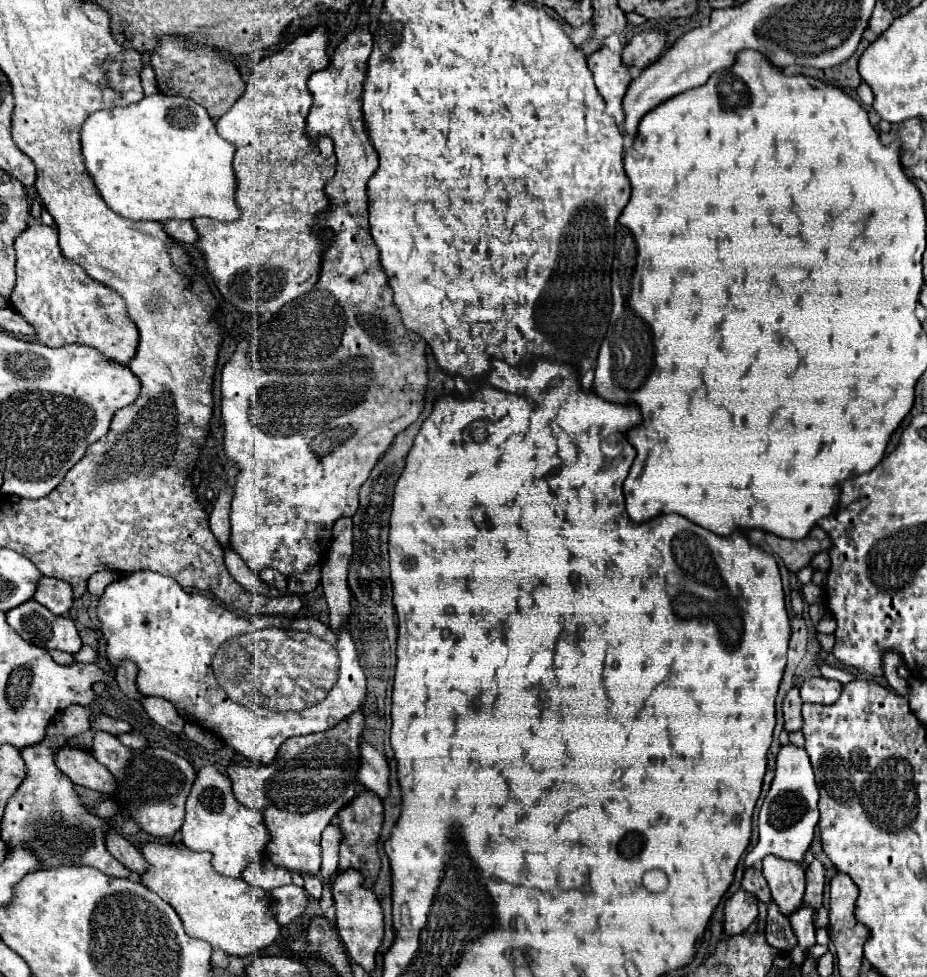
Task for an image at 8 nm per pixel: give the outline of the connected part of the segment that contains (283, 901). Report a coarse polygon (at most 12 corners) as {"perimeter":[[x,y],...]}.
{"perimeter":[[296,885],[272,889],[276,921],[284,927],[308,907]]}

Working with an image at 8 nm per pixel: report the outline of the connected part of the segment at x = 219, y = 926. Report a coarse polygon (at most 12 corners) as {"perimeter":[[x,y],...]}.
{"perimeter":[[140,845],[190,937],[248,957],[282,935],[266,891],[210,853]]}

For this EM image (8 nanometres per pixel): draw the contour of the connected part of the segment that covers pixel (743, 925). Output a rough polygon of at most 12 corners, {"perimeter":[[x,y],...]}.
{"perimeter":[[740,889],[724,909],[724,933],[744,933],[758,917],[758,897]]}

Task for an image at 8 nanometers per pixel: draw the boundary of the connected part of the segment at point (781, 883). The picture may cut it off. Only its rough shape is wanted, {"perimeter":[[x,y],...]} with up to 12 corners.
{"perimeter":[[768,855],[762,873],[786,917],[802,905],[806,867]]}

